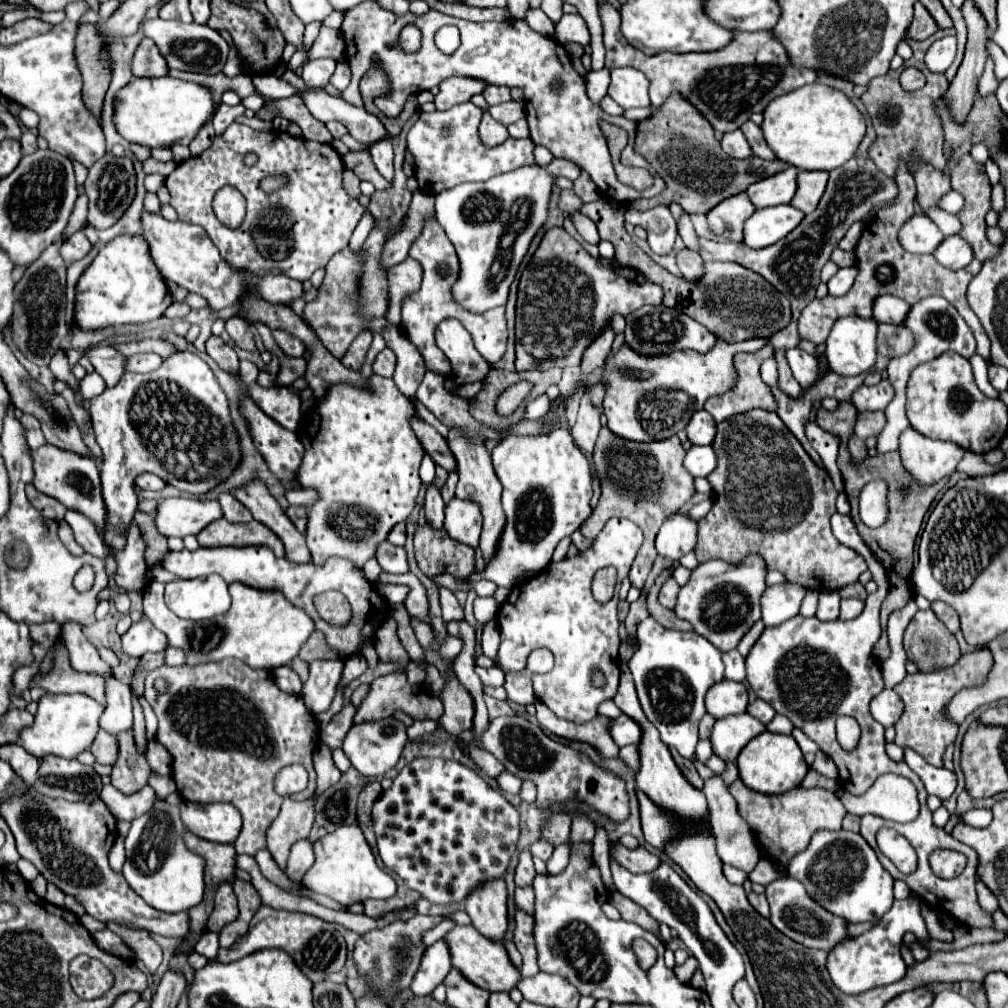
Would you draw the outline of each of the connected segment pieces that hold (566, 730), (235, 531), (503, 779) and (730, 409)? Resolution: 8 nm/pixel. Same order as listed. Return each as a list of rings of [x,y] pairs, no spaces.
[[[536,703],[536,721],[556,737],[592,745],[602,759],[618,757],[618,747],[614,745],[614,741],[606,731],[606,723],[608,723],[606,717],[594,717],[586,723],[572,723],[566,719],[558,719],[546,705]]]
[[[216,519],[208,527],[204,527],[196,535],[200,547],[248,547],[248,545],[264,545],[270,547],[278,557],[284,557],[282,541],[268,531],[258,521],[250,521],[246,525],[236,525],[226,519]]]
[[[504,771],[496,781],[498,781],[499,788],[502,791],[514,795],[519,794],[523,783],[522,779],[518,779],[516,775],[512,775],[512,773],[508,773],[508,771]]]
[[[770,347],[754,353],[736,353],[734,365],[738,371],[738,385],[734,387],[734,391],[728,391],[726,395],[716,395],[704,405],[704,409],[712,417],[716,417],[718,423],[752,409],[776,411],[776,401],[770,393],[770,387],[760,377],[760,365],[768,357],[772,357]]]

